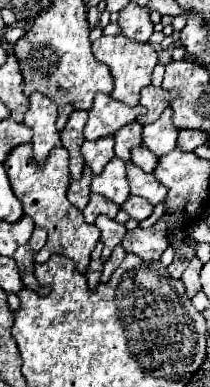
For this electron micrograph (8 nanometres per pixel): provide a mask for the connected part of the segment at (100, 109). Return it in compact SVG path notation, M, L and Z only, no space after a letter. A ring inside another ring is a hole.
M98 94L94 98L94 108L88 112L88 122L84 128L86 140L98 140L104 136L114 136L126 124L132 124L142 114L142 106L126 106L112 96Z

